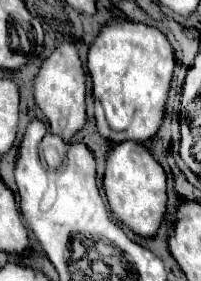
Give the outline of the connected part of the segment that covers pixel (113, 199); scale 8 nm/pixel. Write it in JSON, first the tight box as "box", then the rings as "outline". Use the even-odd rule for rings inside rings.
{"box":[104,141,166,237],"outline":[[[136,141],[114,145],[106,161],[104,191],[118,221],[122,221],[140,237],[156,237],[166,213],[166,173],[144,145]]]}

